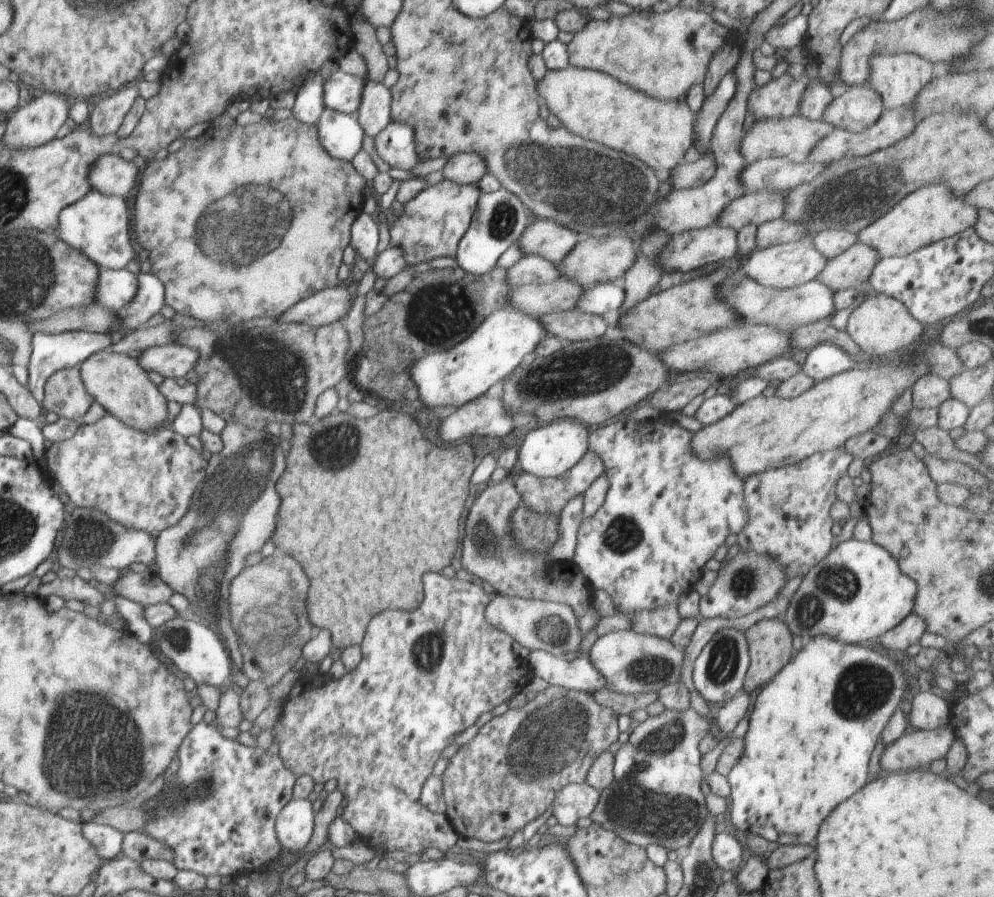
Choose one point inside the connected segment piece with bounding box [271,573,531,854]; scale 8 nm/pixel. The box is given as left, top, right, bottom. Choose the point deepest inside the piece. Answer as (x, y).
(425, 676)

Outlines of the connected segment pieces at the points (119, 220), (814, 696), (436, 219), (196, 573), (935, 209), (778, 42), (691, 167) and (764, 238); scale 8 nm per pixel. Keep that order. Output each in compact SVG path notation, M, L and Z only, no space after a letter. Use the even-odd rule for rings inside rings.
M90 190L79 201L67 206L59 214L57 237L74 251L81 252L100 269L124 269L135 255L134 243L130 242L130 211L123 197L103 195Z
M814 635L811 639L805 640L802 648L795 651L792 658L776 673L776 676L762 688L761 693L757 696L757 703L754 704L754 710L748 716L749 727L744 737L745 745L742 758L726 776L731 788L732 812L730 812L730 820L733 822L733 826L739 831L758 834L758 836L778 842L780 845L815 844L819 828L829 814L841 803L840 800L850 798L866 784L870 754L872 754L878 739L881 738L884 726L888 724L888 720L890 720L896 707L901 704L906 690L908 690L906 672L902 670L898 662L880 650L874 650L866 644L844 644L828 635Z
M446 179L426 187L410 202L403 204L404 212L389 227L389 246L401 248L407 265L430 262L440 256L455 258L459 242L470 226L481 194L476 184L459 185Z
M228 422L219 435L223 449L208 460L206 477L192 497L188 514L155 540L153 569L173 592L186 596L195 615L202 619L216 614L230 617L230 583L247 567L247 554L260 552L275 531L281 503L275 485L287 467L279 441L265 430ZM279 446L280 456L274 459L274 450ZM272 467L280 469L274 472L274 476L280 473L277 480L266 477Z
M928 184L908 193L899 200L884 216L878 217L872 224L857 233L857 242L868 245L877 251L878 260L901 257L916 252L922 247L946 237L961 233L975 225L978 209L956 197L945 184Z
M796 15L787 21L782 21L777 25L774 25L766 34L765 40L773 46L776 51L779 49L794 50L798 46L802 45L805 50L805 45L803 44L803 38L807 33L807 16Z
M712 152L695 162L681 162L669 172L672 189L691 189L703 185L715 173L715 160Z
M784 218L766 221L758 225L755 232L756 249L765 249L779 244L786 244L802 240L812 235L805 234L803 224L792 224Z

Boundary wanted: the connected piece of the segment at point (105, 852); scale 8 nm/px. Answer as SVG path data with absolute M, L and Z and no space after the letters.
M85 823L83 835L97 848L100 858L107 862L122 850L124 834L104 823Z

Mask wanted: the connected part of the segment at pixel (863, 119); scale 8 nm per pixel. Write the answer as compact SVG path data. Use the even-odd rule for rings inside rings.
M866 84L853 85L828 103L820 120L834 128L859 133L872 126L883 110L883 102L877 92Z

